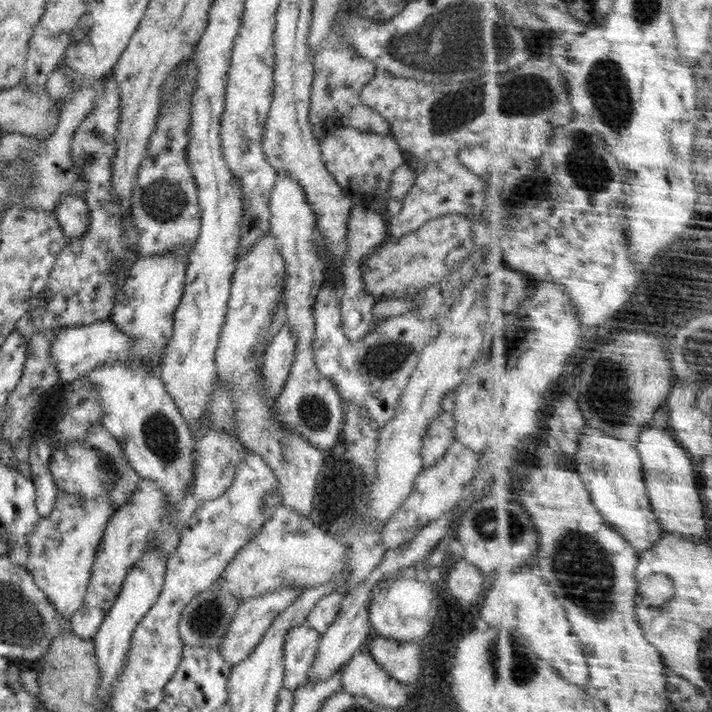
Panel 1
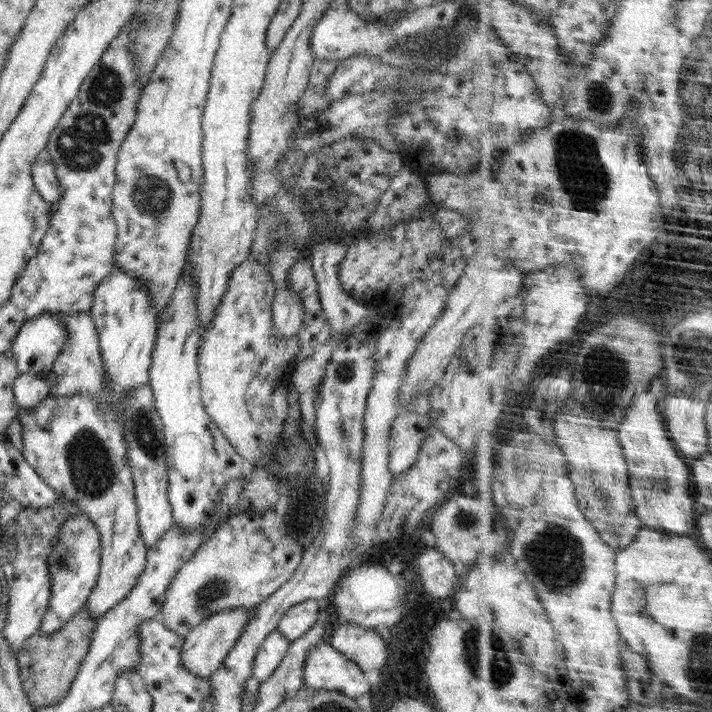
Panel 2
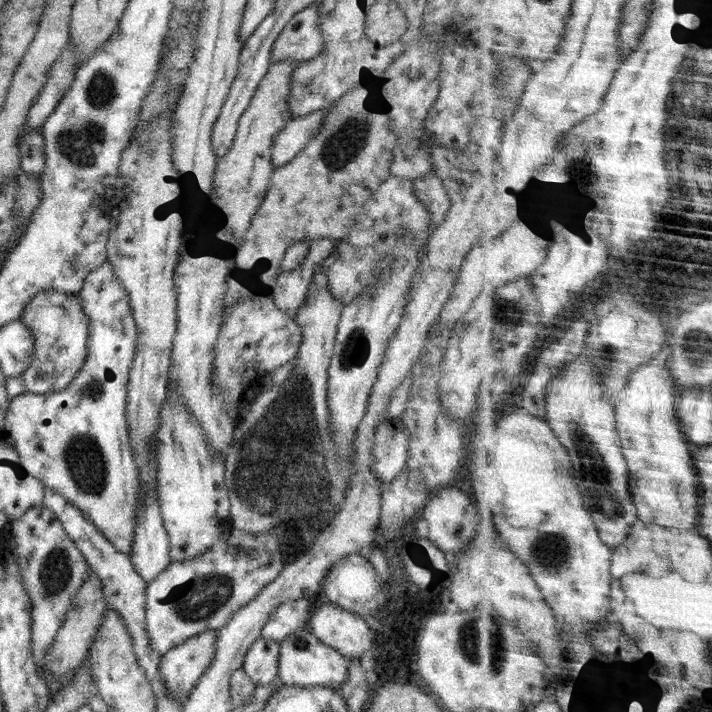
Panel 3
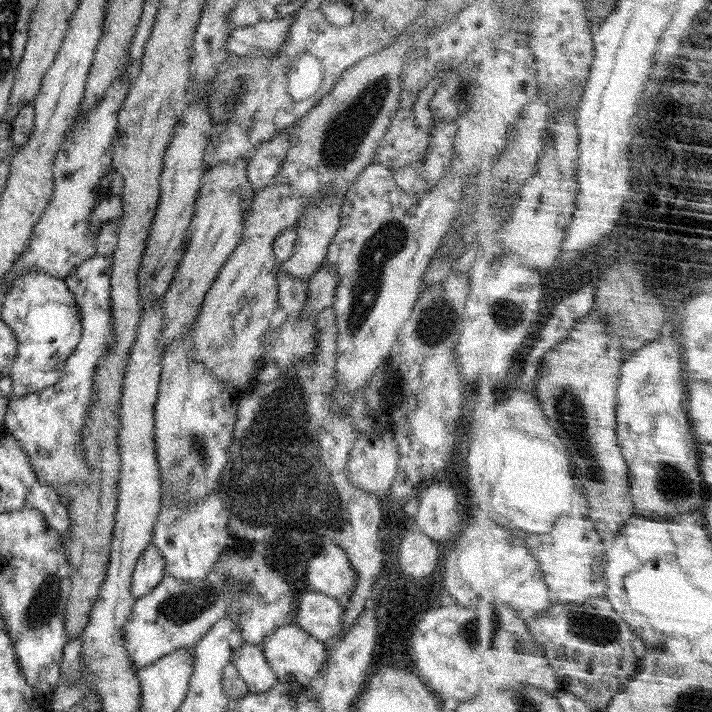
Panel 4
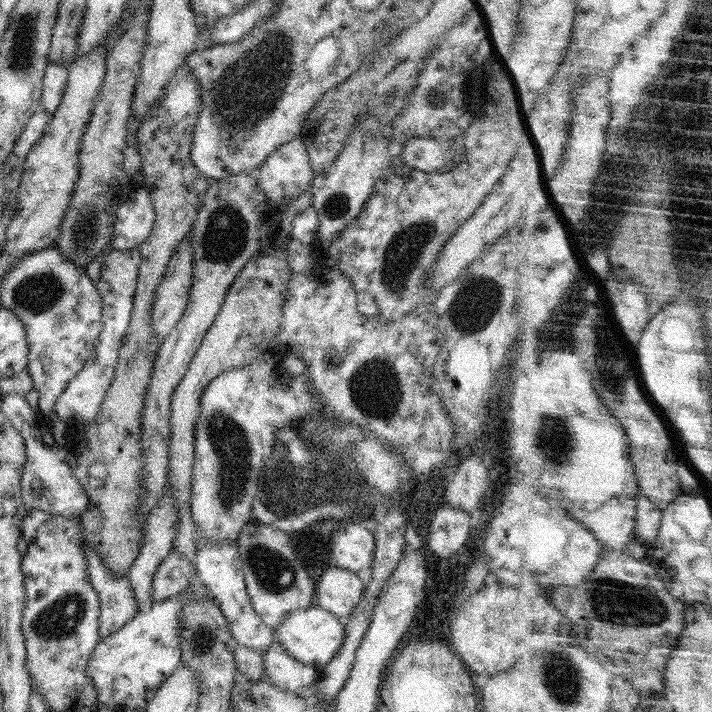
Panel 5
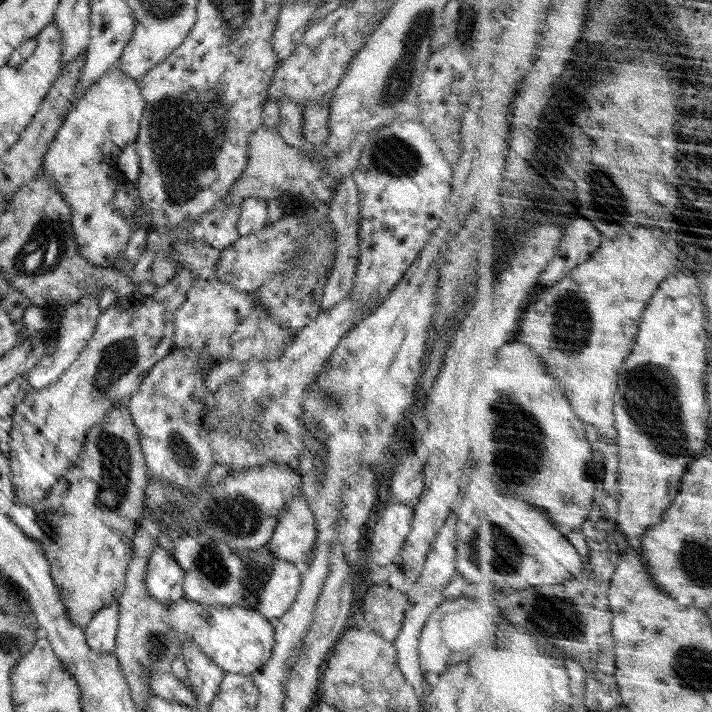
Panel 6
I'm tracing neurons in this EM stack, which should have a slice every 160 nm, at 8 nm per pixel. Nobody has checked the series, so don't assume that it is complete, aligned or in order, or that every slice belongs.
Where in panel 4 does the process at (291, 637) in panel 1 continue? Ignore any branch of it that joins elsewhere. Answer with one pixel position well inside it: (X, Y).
(251, 663)

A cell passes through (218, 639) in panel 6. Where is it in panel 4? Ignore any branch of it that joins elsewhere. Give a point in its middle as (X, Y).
(295, 657)

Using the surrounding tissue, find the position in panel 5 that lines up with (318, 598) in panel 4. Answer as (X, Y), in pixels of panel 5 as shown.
(355, 585)

